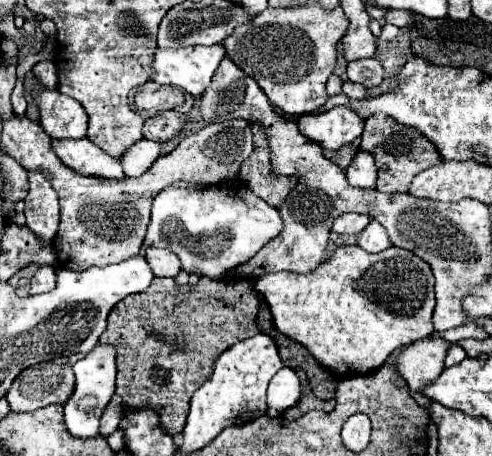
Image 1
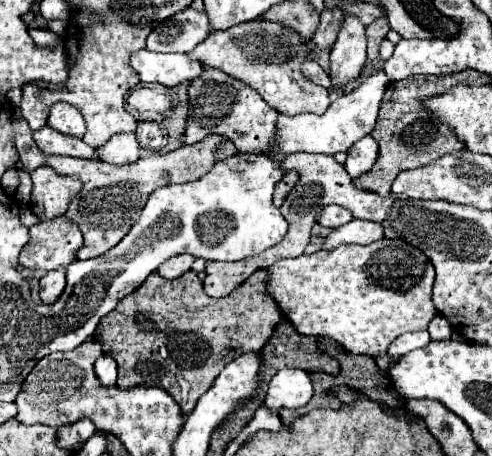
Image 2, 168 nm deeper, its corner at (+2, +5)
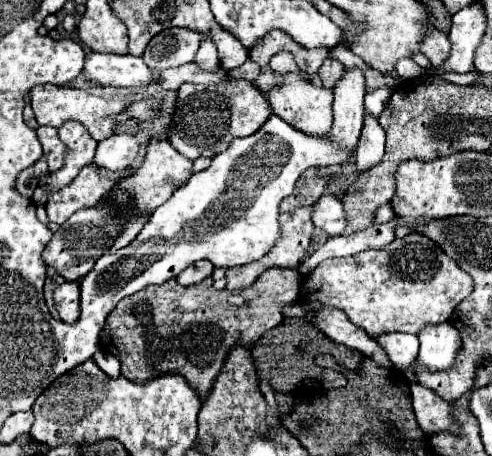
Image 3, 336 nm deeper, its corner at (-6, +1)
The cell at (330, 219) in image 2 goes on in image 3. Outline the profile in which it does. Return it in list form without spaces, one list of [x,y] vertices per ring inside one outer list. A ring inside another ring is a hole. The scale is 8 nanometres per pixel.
[[[332,194],[320,196],[320,200],[314,204],[312,222],[330,236],[342,234],[346,228],[346,212],[342,208],[342,202]]]

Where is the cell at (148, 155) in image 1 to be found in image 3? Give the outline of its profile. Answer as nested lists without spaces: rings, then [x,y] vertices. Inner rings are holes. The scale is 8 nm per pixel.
[[[114,134],[114,138],[106,138],[98,142],[94,162],[108,170],[120,170],[130,166],[138,156],[140,144],[134,136]]]

